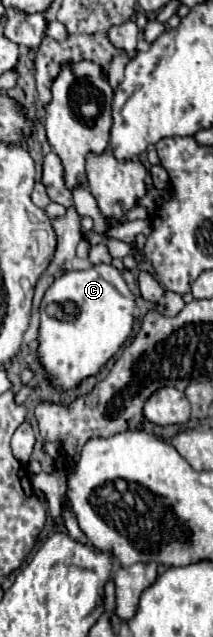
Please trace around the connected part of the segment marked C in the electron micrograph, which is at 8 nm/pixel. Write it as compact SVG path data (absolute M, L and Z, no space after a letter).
M98 264L86 270L70 270L62 278L56 278L46 290L40 304L40 336L38 354L52 380L52 384L64 390L76 386L80 380L98 374L98 370L122 348L132 334L134 326L134 294L128 290L122 274L110 264Z

